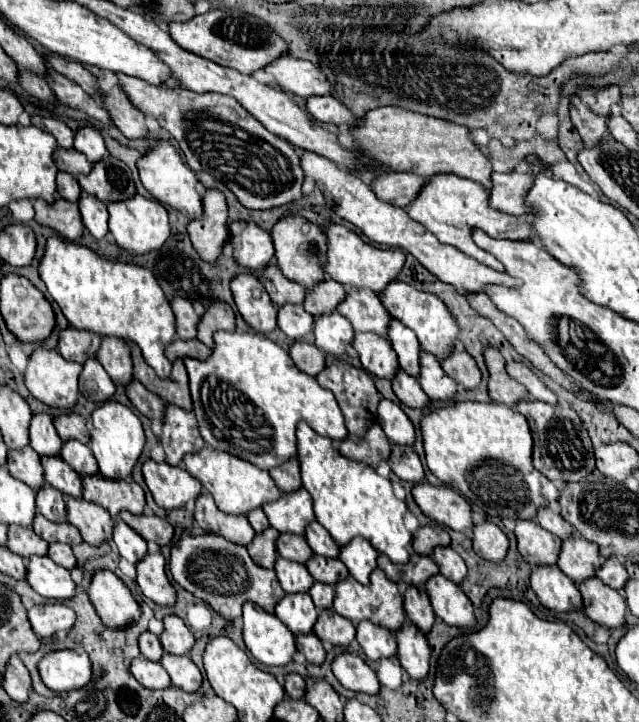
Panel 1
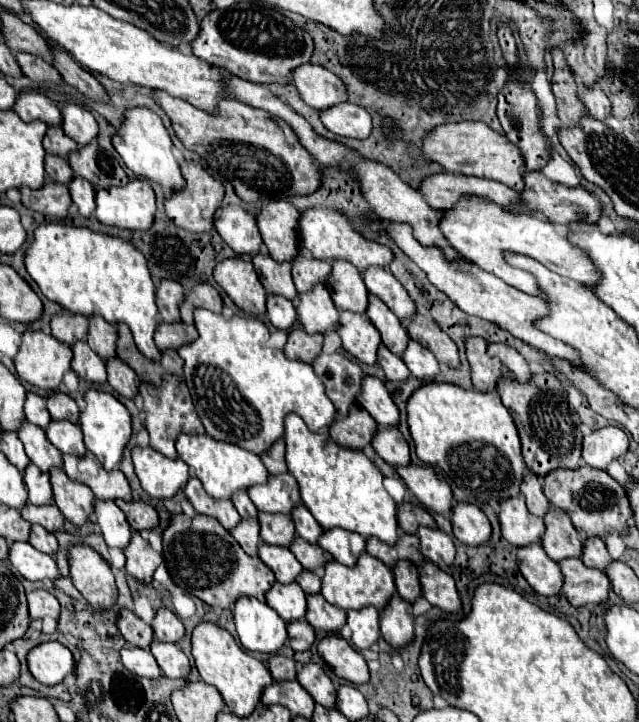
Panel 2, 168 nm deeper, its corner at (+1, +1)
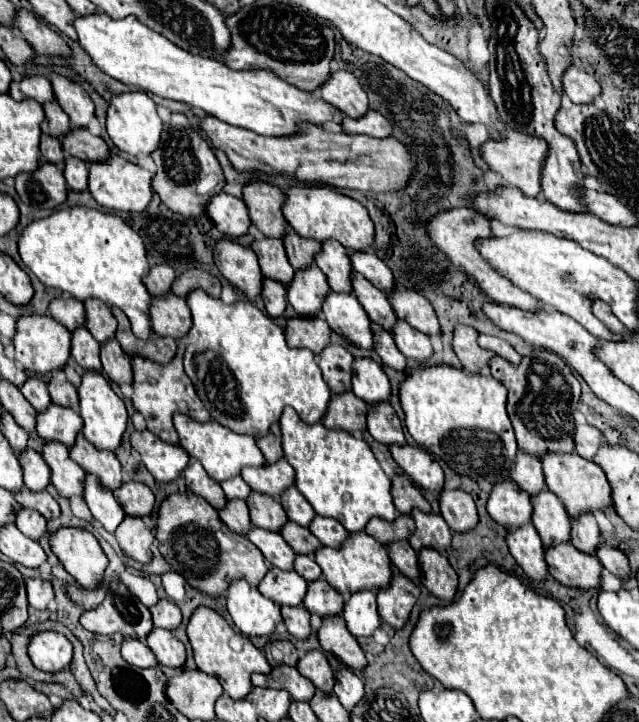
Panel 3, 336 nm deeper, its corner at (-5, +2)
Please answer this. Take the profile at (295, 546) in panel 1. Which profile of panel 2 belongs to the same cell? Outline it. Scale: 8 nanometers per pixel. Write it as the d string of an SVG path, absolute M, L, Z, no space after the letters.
M259 513L259 523L261 523L261 539L269 545L291 547L291 543L297 537L291 517Z

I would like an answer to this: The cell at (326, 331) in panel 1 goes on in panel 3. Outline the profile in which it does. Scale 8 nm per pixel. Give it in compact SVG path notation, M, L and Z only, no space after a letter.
M315 264L295 270L293 280L287 284L289 304L299 316L315 316L321 310L325 294L329 292L327 276Z

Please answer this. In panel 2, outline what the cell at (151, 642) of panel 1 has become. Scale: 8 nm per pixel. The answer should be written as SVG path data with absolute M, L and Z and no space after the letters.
M121 609L119 631L125 637L125 641L135 645L135 647L149 649L149 645L153 643L153 629L145 621L141 621L137 615L127 611L127 609Z

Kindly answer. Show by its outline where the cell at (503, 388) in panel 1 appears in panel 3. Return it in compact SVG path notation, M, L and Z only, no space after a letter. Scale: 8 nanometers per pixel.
M455 326L453 332L453 350L463 364L463 370L469 374L481 374L487 370L487 364L495 352L485 350L477 344L477 332L471 326Z

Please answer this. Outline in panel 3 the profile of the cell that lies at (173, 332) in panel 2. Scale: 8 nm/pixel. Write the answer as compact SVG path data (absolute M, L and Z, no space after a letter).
M173 292L167 296L155 296L149 306L151 328L159 336L183 338L191 328L191 310L187 302Z

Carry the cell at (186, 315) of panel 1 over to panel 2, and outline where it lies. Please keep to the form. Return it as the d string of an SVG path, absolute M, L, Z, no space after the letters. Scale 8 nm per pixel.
M161 281L161 287L157 289L157 307L159 307L159 319L165 323L179 323L179 305L185 299L185 291L177 281Z

